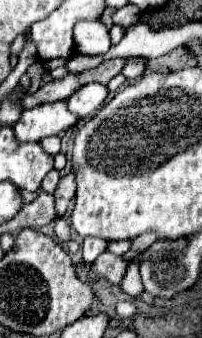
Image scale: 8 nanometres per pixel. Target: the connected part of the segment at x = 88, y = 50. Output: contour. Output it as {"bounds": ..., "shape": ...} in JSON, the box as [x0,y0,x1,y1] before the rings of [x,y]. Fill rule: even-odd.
{"bounds":[73,21,109,55],"shape":[[[79,21],[73,27],[73,41],[77,53],[101,55],[109,45],[109,31],[101,21]]]}

